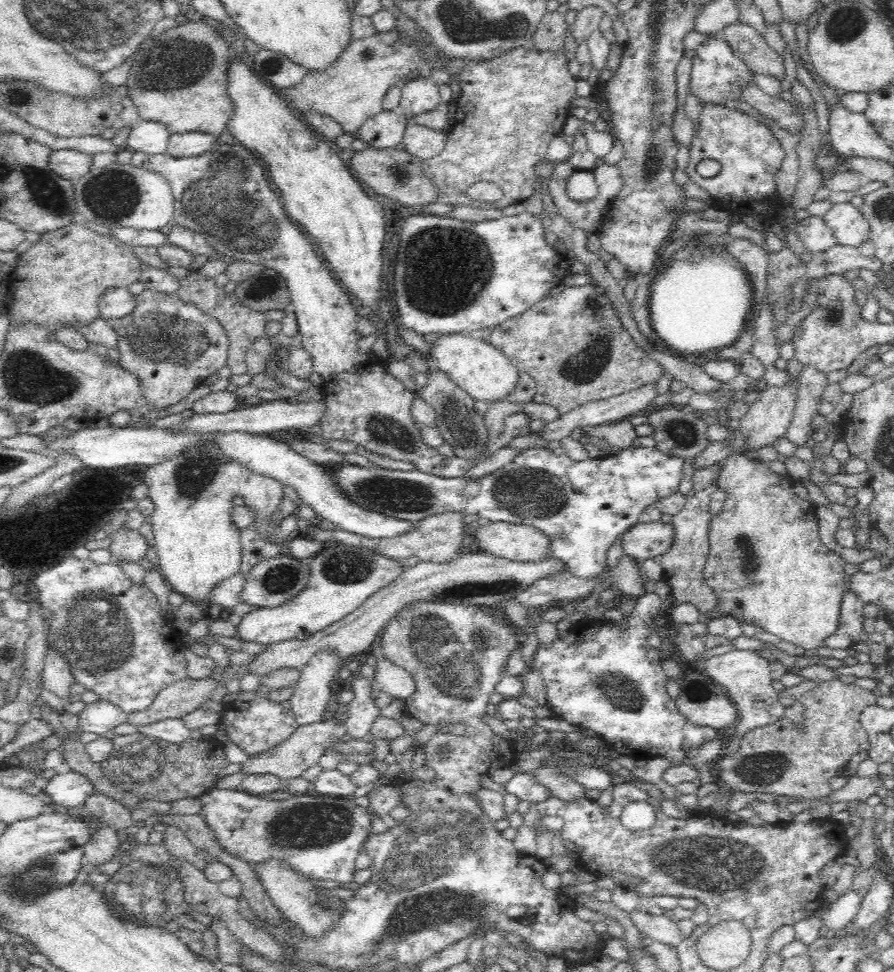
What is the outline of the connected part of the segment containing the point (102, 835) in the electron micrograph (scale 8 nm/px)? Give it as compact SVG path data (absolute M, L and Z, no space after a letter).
M106 825L100 826L92 836L91 842L86 845L83 863L102 866L117 857L117 851L121 844L122 841L119 840L117 832L113 828Z

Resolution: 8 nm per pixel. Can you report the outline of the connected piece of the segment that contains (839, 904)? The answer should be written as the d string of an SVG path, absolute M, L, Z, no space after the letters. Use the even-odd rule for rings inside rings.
M850 889L843 894L828 908L828 913L822 918L823 925L836 932L853 923L860 910L862 897L856 889Z

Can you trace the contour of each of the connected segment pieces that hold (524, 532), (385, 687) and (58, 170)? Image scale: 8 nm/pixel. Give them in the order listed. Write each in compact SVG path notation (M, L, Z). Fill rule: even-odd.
M481 523L477 532L472 537L478 543L482 552L498 555L506 560L520 562L540 562L551 556L550 538L532 525L499 523Z
M379 651L376 654L376 669L374 672L375 686L387 695L396 699L405 700L415 691L415 682L412 676L401 666L388 660Z
M77 150L53 151L49 158L49 168L58 176L75 181L91 169L92 160L91 154Z

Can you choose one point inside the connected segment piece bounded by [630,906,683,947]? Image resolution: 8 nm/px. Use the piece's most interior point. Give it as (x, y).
(664, 929)

